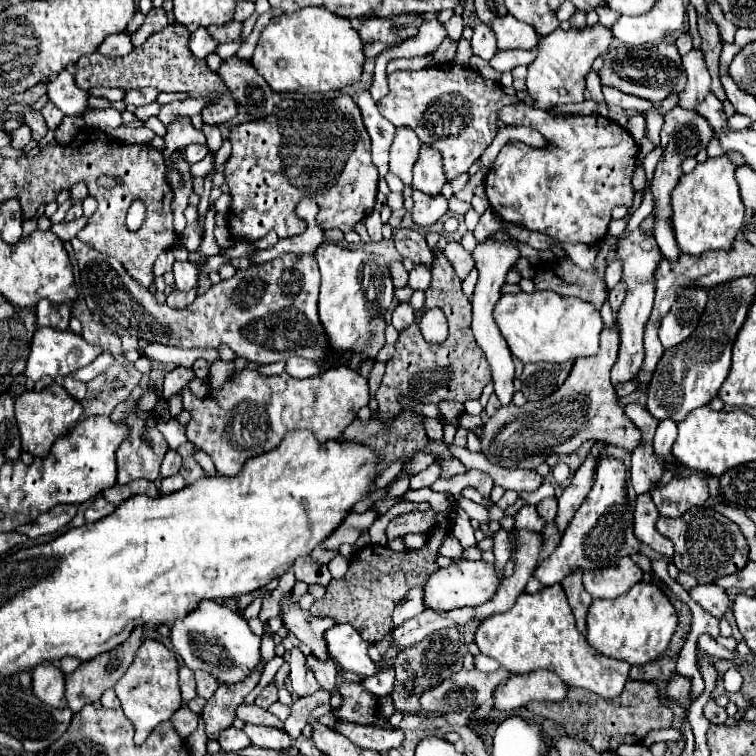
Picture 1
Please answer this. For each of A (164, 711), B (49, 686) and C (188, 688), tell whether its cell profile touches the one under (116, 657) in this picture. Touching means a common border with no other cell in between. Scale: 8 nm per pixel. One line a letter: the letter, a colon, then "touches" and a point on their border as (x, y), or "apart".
A: touches (129, 665)
B: touches (63, 692)
C: apart

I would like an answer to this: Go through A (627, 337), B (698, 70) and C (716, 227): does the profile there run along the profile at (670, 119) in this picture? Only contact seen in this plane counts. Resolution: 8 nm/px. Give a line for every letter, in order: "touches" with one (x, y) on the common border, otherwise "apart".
A: touches (658, 245)
B: touches (686, 109)
C: touches (671, 215)

